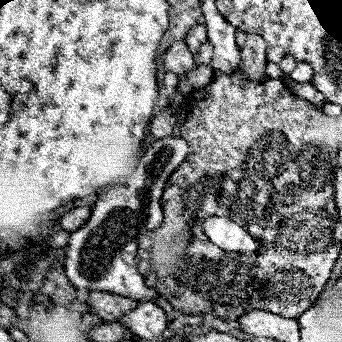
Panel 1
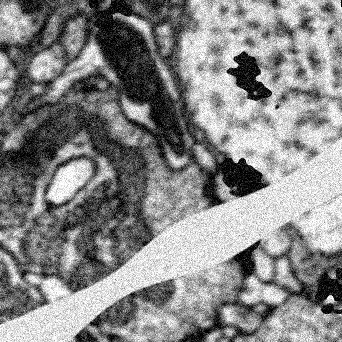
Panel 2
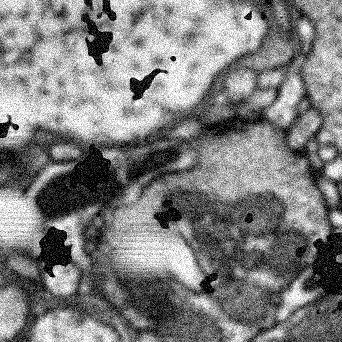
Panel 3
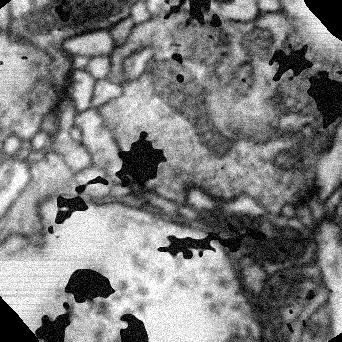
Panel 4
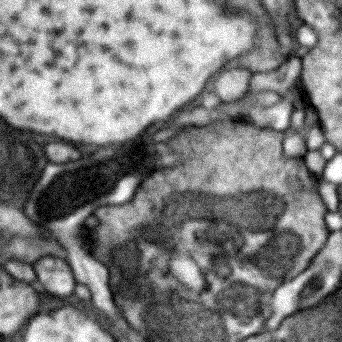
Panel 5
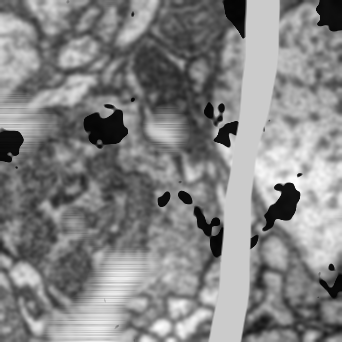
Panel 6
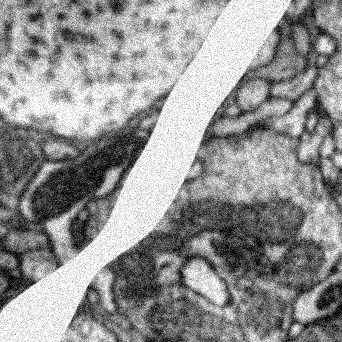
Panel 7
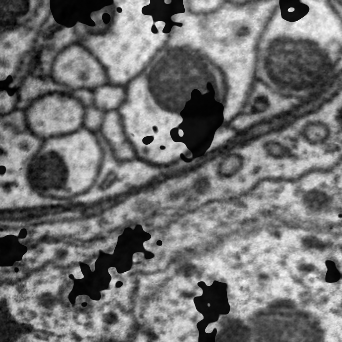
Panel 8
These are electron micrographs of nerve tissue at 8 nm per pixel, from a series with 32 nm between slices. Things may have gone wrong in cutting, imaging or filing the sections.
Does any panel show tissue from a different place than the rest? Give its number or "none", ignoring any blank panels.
8

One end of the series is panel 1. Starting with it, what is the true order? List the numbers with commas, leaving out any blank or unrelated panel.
1, 3, 2, 7, 5, 6, 4

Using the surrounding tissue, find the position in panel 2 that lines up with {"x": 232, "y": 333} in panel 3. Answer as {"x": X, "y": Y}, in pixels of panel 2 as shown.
{"x": 11, "y": 236}

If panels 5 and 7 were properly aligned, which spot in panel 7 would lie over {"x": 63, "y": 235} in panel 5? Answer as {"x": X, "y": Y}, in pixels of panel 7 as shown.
{"x": 55, "y": 230}

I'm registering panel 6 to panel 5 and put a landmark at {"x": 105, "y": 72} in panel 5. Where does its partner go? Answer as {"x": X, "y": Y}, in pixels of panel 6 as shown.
{"x": 310, "y": 132}

